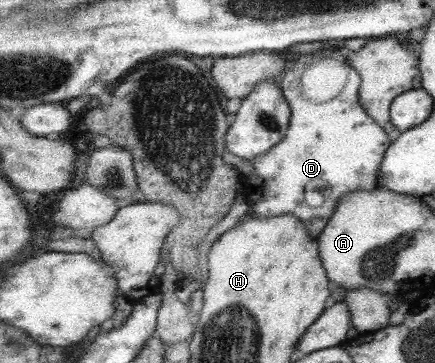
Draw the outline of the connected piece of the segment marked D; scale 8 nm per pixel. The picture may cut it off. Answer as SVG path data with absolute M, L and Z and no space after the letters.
M339 48L321 50L312 54L300 55L301 58L287 63L286 70L277 79L282 89L282 95L290 107L290 123L281 142L263 155L251 160L251 175L245 178L244 197L248 203L248 211L253 218L269 219L273 216L292 214L301 221L303 229L316 238L326 227L334 212L335 201L345 194L359 192L359 190L373 190L378 187L379 166L387 147L393 143L389 136L367 114L358 103L358 88L361 86L361 77L358 72L344 59L344 51Z

